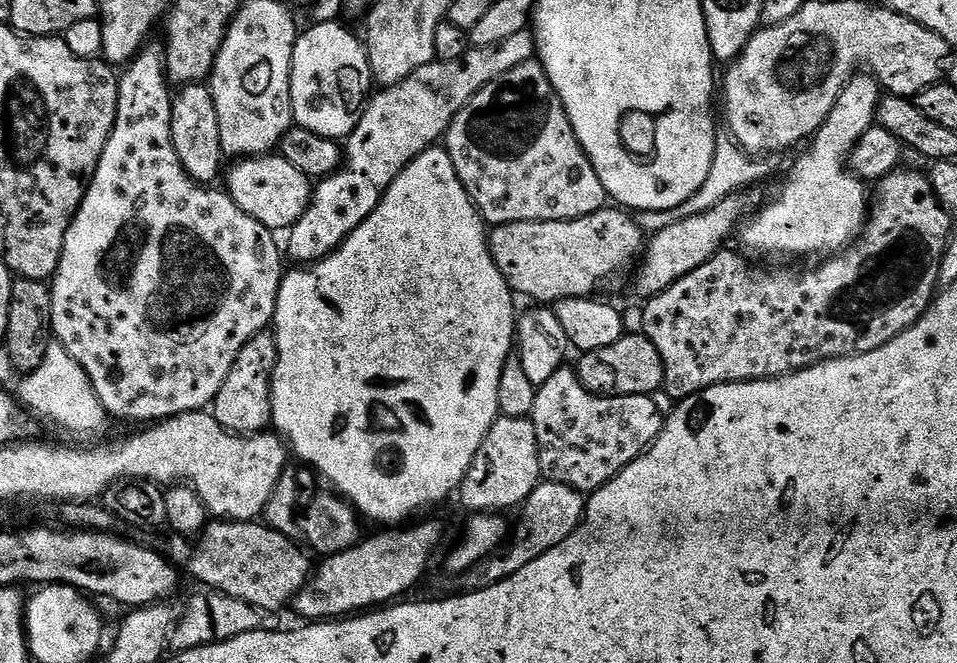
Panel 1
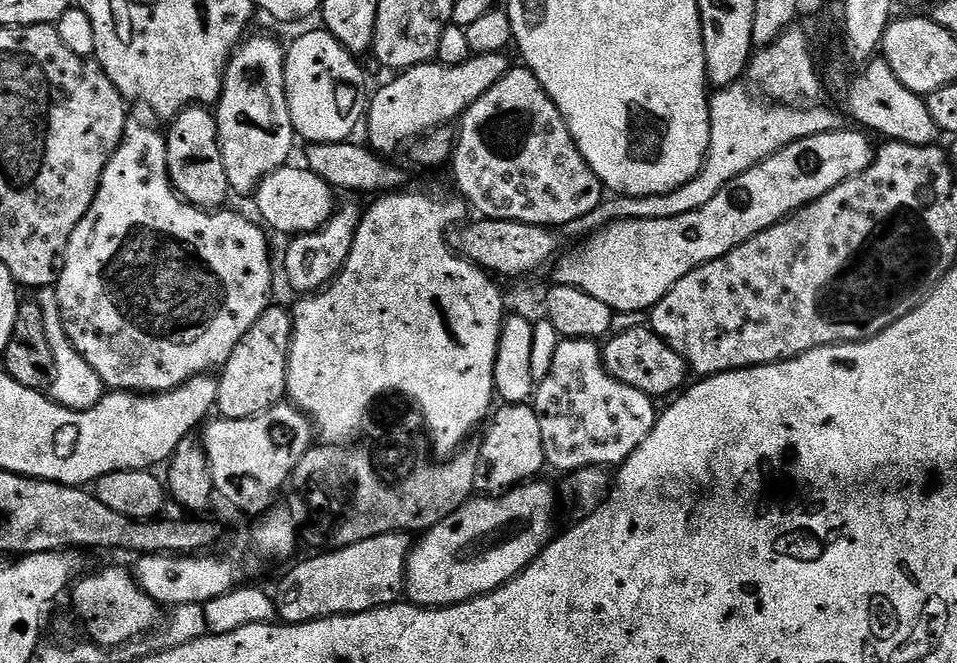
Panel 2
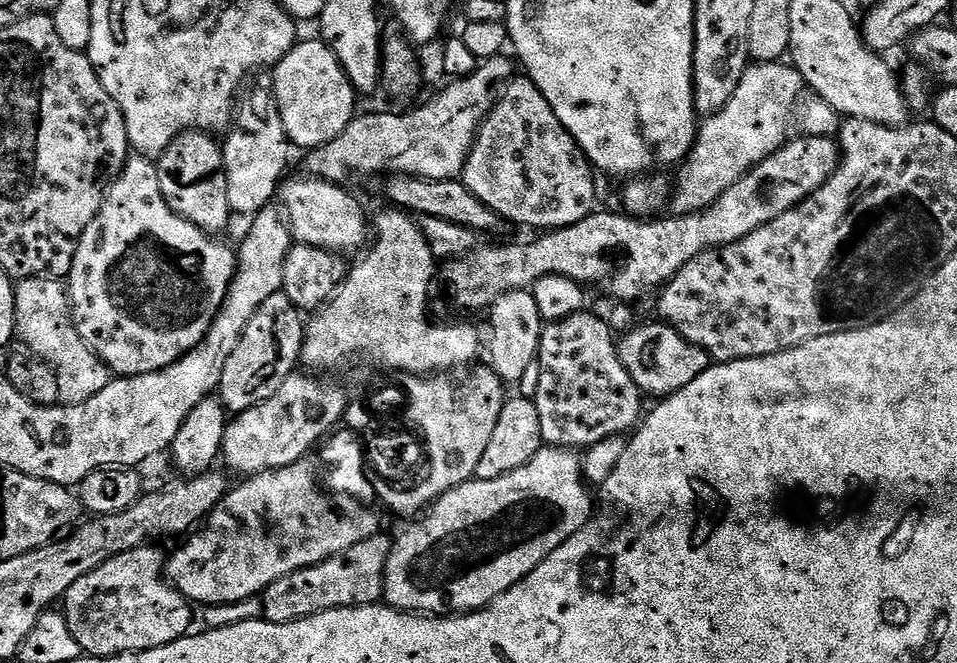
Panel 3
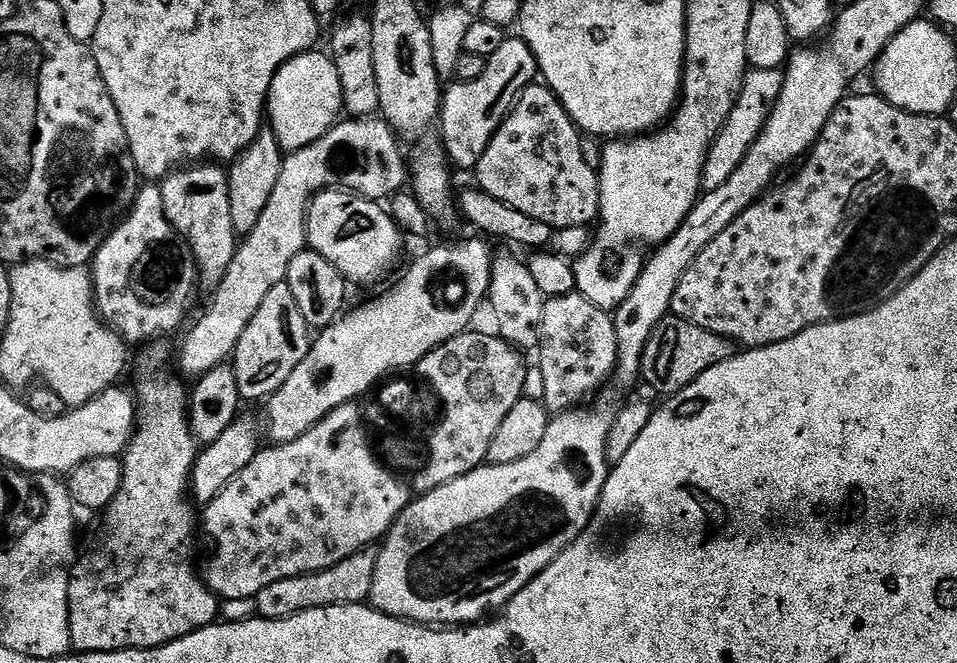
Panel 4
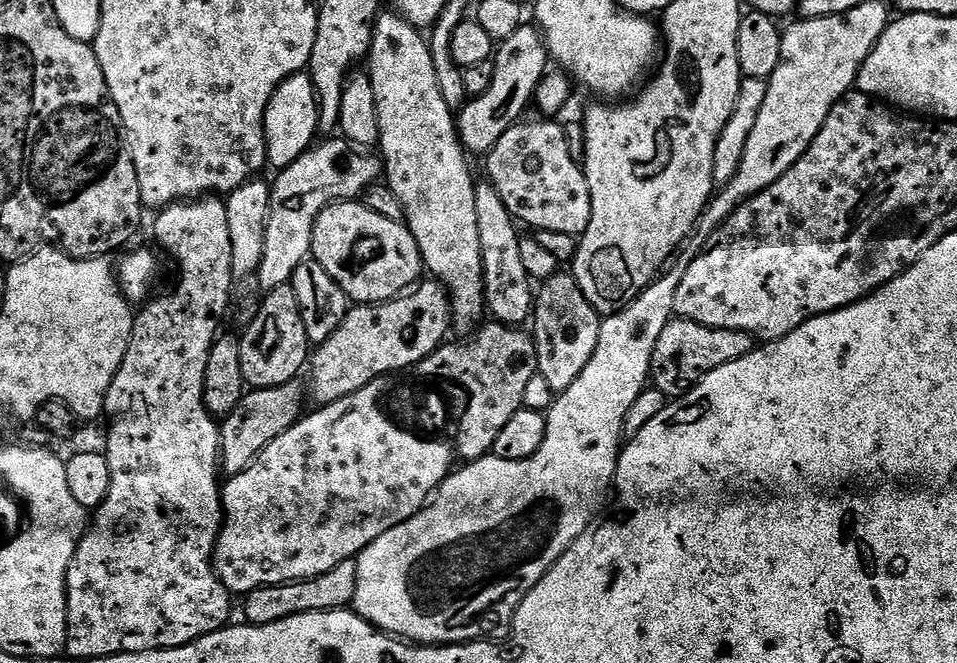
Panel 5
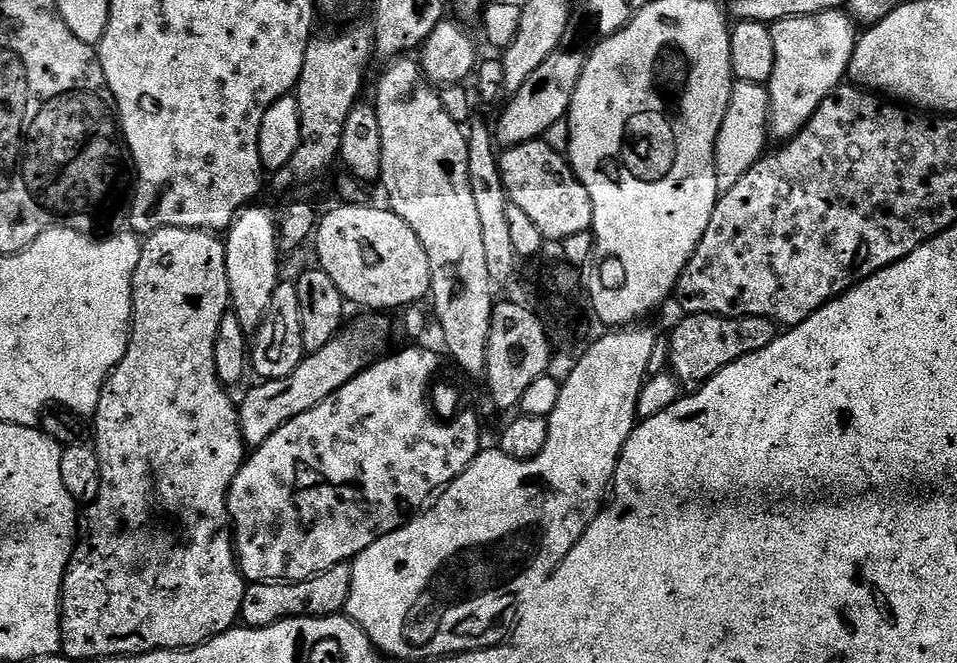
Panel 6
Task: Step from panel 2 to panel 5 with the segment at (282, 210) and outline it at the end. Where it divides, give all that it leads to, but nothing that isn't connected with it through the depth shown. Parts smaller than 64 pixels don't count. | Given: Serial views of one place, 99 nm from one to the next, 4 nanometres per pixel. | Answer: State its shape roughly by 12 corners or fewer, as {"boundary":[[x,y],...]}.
{"boundary":[[362,202],[318,214],[310,256],[357,305],[421,279],[408,225]]}

